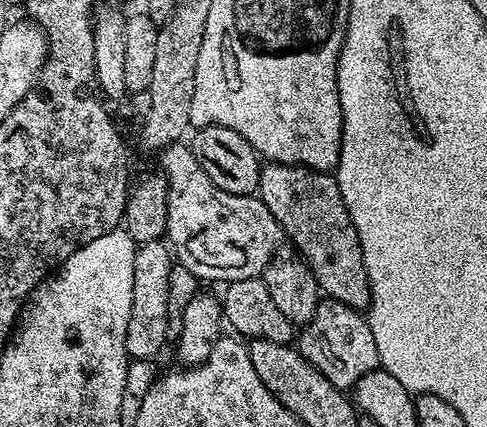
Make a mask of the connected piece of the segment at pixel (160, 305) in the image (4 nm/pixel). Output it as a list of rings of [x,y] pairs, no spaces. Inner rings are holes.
[[[148,240],[136,248],[132,278],[132,314],[128,318],[126,335],[127,357],[149,360],[168,343],[168,274],[172,267],[172,252],[162,240]]]

